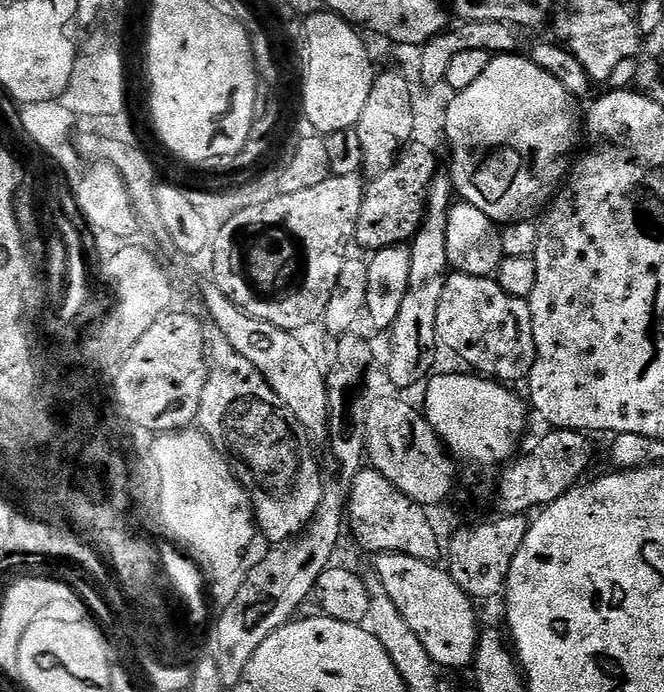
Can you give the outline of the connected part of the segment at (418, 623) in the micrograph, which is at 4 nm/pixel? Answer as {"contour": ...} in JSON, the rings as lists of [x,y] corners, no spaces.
{"contour":[[[382,552],[375,560],[375,575],[380,577],[382,586],[386,586],[386,594],[390,594],[410,630],[418,634],[418,642],[426,646],[426,654],[430,654],[432,661],[441,669],[467,669],[476,656],[482,631],[482,623],[476,617],[477,605],[472,597],[465,594],[447,570],[435,563],[410,558],[401,552]]]}

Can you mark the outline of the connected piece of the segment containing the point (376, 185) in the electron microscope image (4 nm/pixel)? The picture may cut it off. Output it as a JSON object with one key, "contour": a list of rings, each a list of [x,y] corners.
{"contour":[[[409,143],[397,156],[394,166],[390,166],[390,170],[386,170],[382,175],[375,177],[367,185],[362,210],[358,214],[358,222],[356,223],[354,244],[357,249],[359,247],[365,248],[365,253],[371,254],[390,246],[408,244],[420,228],[420,223],[424,220],[424,212],[428,209],[428,192],[432,189],[432,179],[438,174],[438,168],[436,168],[435,154],[426,145],[416,143]]]}

